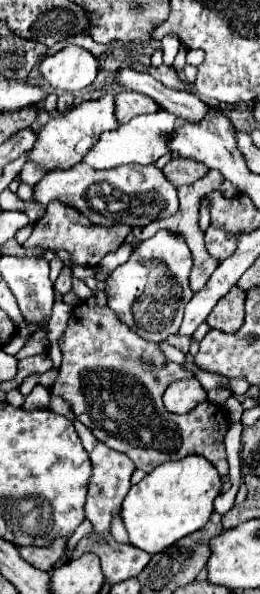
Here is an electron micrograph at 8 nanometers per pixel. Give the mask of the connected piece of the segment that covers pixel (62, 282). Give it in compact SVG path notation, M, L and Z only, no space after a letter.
M66 265L54 283L54 288L58 290L60 294L70 292L72 290L72 278L72 267L70 265Z

